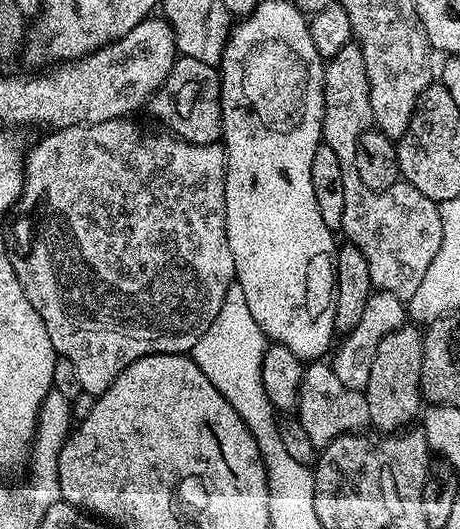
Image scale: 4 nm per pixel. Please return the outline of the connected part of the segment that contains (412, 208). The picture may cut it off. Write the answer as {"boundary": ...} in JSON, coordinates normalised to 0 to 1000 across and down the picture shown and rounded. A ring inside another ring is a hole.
{"boundary":[[[770,81],[754,85],[722,108],[704,127],[704,257],[702,272],[717,278],[717,285],[726,285],[726,293],[735,293],[735,308],[743,312],[743,338],[748,340],[748,359],[752,361],[752,391],[743,399],[743,422],[739,433],[750,440],[754,461],[778,467],[778,474],[787,474],[789,486],[796,488],[796,497],[804,503],[804,527],[811,541],[828,554],[846,554],[857,558],[870,569],[880,573],[893,571],[900,550],[909,550],[909,543],[917,537],[917,526],[933,510],[935,497],[943,491],[943,482],[950,482],[952,471],[961,465],[961,406],[957,405],[957,389],[950,382],[937,380],[926,369],[917,369],[917,361],[909,361],[909,353],[889,350],[885,340],[872,338],[859,342],[843,357],[833,357],[828,365],[815,365],[804,353],[796,353],[796,346],[787,346],[787,338],[778,338],[778,316],[770,316],[763,304],[774,299],[774,280],[778,278],[778,263],[798,248],[811,234],[809,204],[804,202],[804,149],[796,149],[796,117],[787,112],[787,96]]]}

